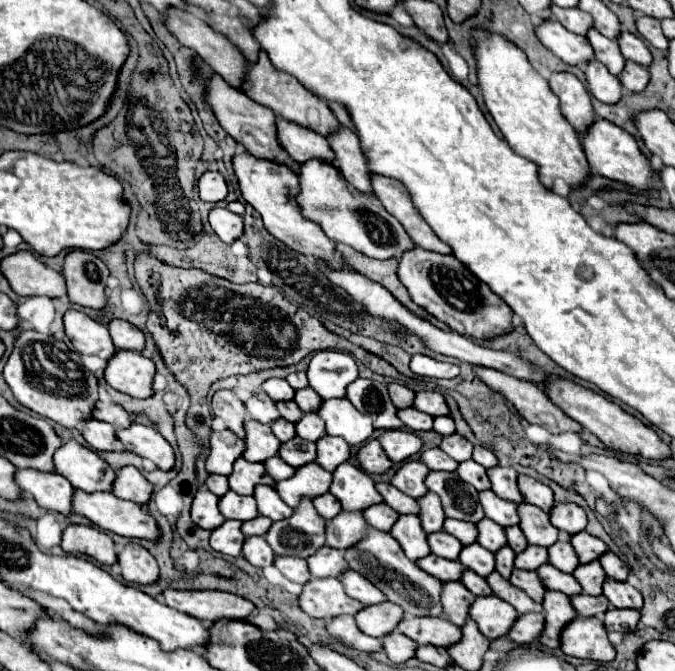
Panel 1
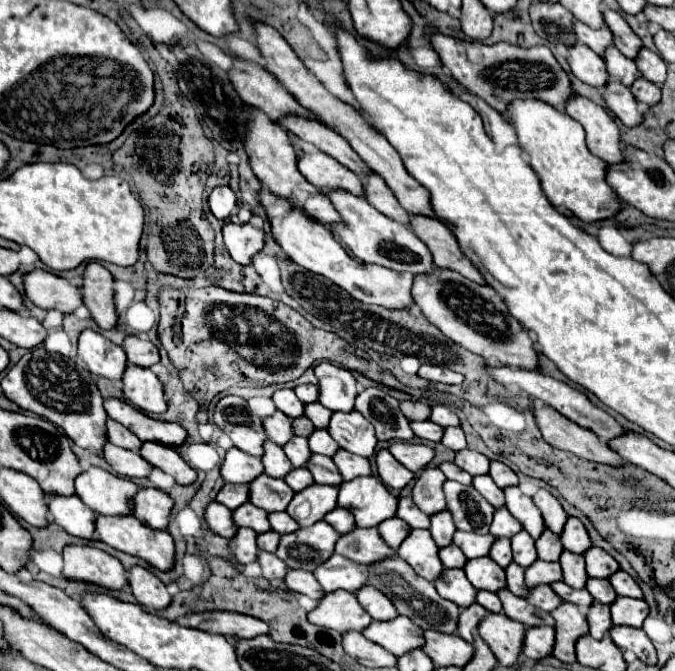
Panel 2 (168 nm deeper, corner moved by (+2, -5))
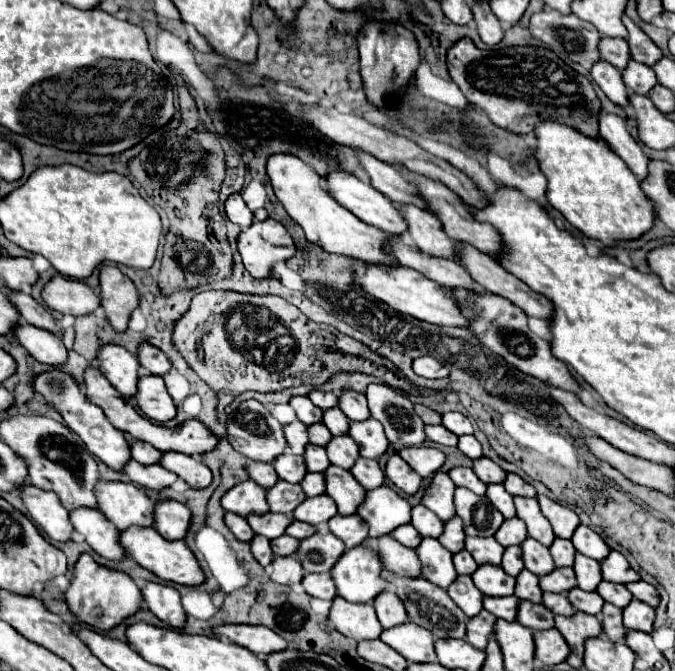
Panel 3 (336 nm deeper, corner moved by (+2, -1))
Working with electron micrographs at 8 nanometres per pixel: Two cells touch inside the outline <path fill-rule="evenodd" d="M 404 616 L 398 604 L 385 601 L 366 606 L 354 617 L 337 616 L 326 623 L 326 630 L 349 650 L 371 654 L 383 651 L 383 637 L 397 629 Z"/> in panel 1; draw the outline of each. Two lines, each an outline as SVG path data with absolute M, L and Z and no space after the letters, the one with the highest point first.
M391 601L374 606L366 606L354 616L361 632L373 638L383 639L384 636L397 629L400 620L406 616L403 608Z
M350 615L337 616L326 623L326 630L351 651L371 652L383 651L382 639L373 638L359 630L355 618Z

